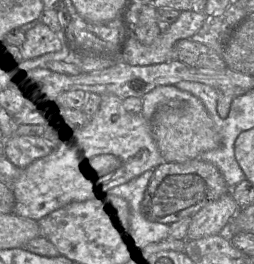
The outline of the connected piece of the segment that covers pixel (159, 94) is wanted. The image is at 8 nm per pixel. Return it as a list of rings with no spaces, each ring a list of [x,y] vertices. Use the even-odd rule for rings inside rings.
[[[175,85],[158,86],[142,97],[141,115],[148,121],[152,135],[165,162],[187,162],[221,145],[221,137],[202,101]]]

